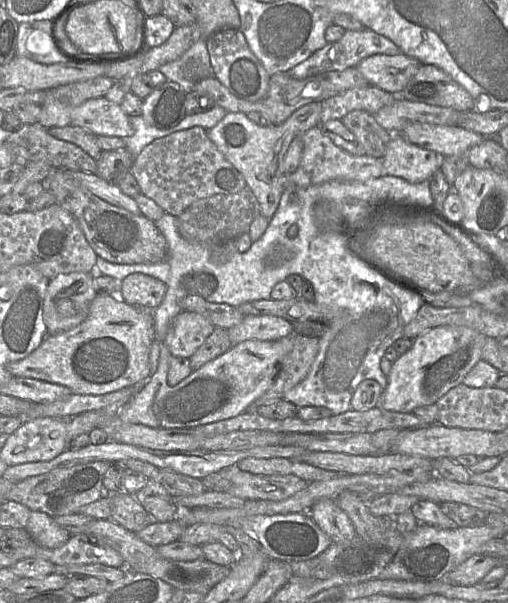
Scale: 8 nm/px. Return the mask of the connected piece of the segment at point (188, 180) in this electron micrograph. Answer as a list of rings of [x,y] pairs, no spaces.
[[[199,126],[177,131],[154,140],[134,158],[130,171],[138,183],[141,193],[152,199],[167,214],[175,217],[178,217],[197,200],[216,194],[235,194],[247,187],[243,175],[218,150],[208,137],[207,130]]]

